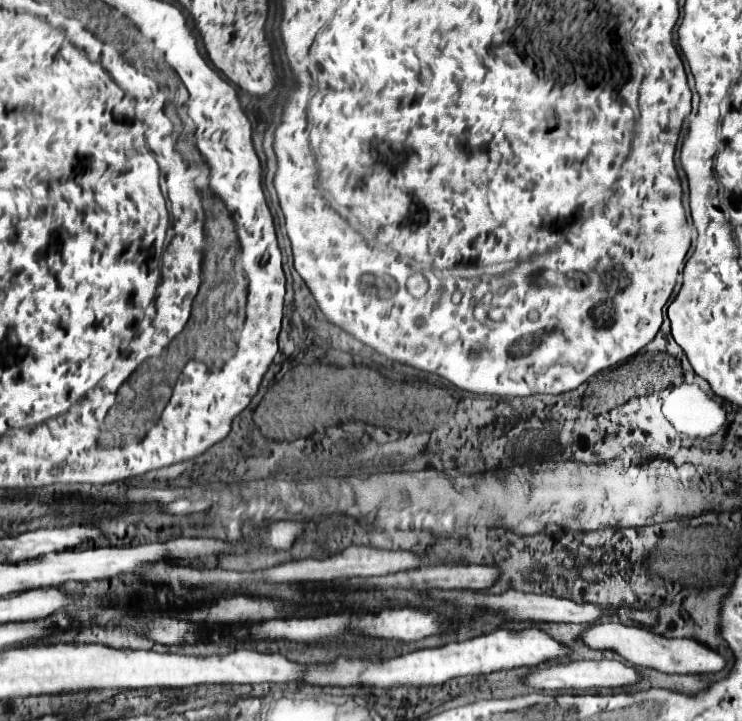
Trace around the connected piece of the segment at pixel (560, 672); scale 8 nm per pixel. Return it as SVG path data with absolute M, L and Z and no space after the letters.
M577 659L577 661L567 661L567 663L557 663L549 667L541 667L531 671L529 675L523 677L523 683L533 687L533 689L547 689L547 691L587 691L587 689L603 689L603 687L625 687L633 685L639 681L639 675L635 673L633 667L627 667L615 659L601 659L601 661L587 661L587 659Z

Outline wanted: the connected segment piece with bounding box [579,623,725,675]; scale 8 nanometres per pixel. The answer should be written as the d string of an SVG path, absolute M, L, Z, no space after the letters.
M595 623L595 625L589 625L587 629L581 631L579 641L583 641L591 649L613 651L637 667L657 669L663 673L679 673L679 675L715 673L715 671L721 671L725 667L725 659L719 653L715 653L715 651L711 651L711 649L707 649L707 647L703 647L691 639L667 639L667 637L661 637L661 635L653 633L651 629L643 629L639 625Z

